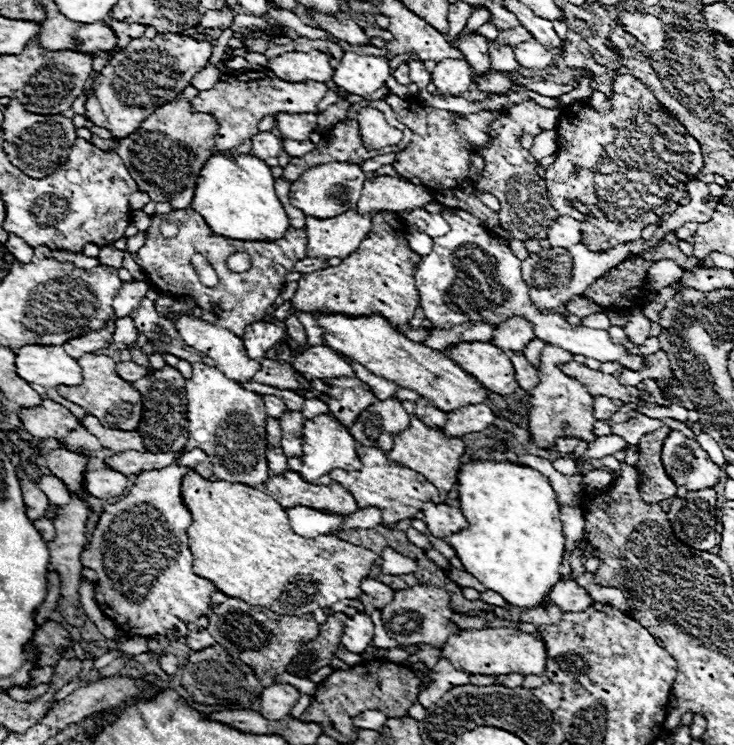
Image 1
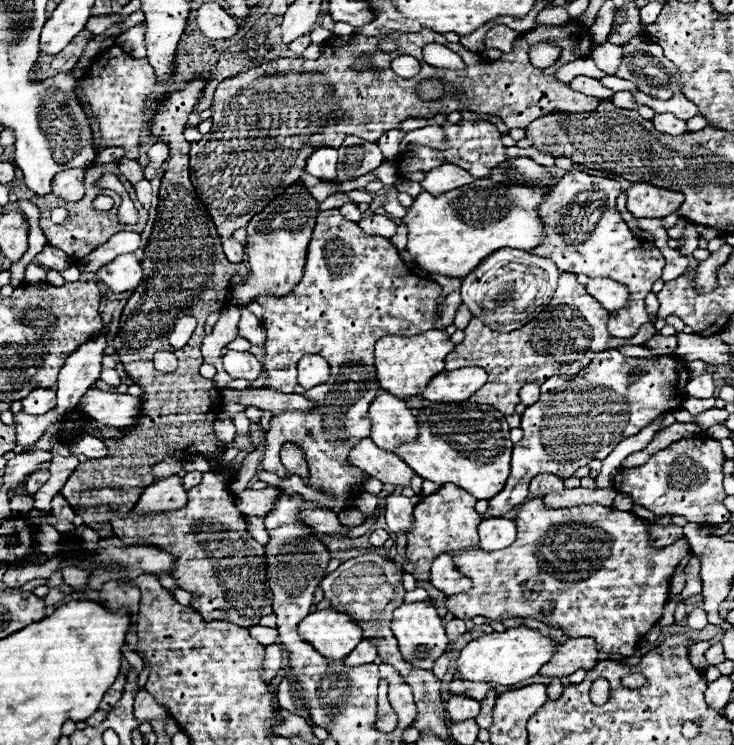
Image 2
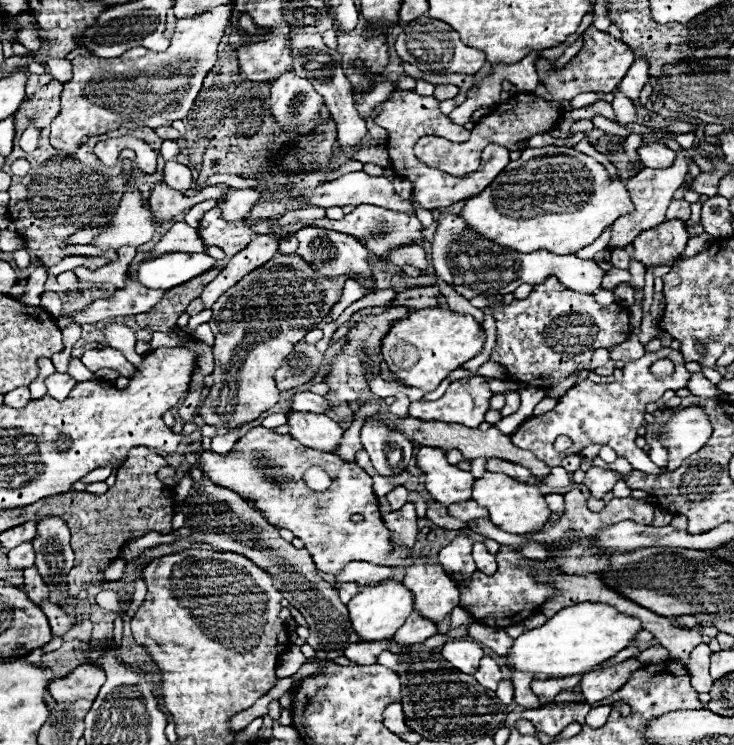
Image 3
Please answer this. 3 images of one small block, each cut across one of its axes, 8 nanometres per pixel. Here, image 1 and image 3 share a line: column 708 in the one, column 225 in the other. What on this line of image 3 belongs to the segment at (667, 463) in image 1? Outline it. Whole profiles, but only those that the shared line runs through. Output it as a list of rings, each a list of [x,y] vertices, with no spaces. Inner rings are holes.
[[[252,428],[244,438],[240,438],[232,452],[228,456],[218,456],[214,452],[204,452],[202,462],[200,462],[202,472],[218,486],[236,490],[242,498],[252,498],[256,508],[266,514],[268,522],[272,522],[276,528],[286,528],[290,530],[296,538],[304,542],[304,548],[312,554],[316,568],[326,574],[340,574],[340,570],[348,562],[372,562],[380,566],[410,566],[414,558],[410,556],[410,550],[406,548],[392,548],[394,544],[390,542],[390,532],[386,530],[380,510],[378,510],[378,500],[372,492],[372,478],[354,462],[346,462],[338,458],[336,454],[328,454],[322,450],[312,450],[302,446],[298,440],[294,440],[290,434],[276,434],[274,430],[268,428]],[[310,466],[318,466],[328,472],[332,478],[332,486],[324,492],[312,492],[306,488],[302,476]],[[354,514],[360,514],[360,522],[352,522],[350,518]]]

